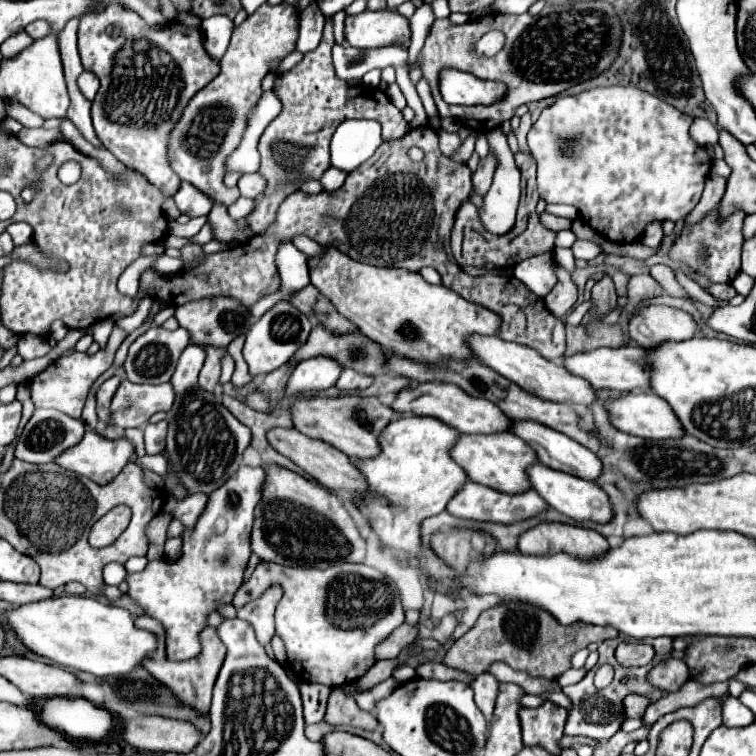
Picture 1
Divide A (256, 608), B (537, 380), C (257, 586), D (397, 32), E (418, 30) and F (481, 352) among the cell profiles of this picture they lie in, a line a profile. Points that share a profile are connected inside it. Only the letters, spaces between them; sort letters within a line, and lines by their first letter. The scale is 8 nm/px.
A
B F
C
D
E

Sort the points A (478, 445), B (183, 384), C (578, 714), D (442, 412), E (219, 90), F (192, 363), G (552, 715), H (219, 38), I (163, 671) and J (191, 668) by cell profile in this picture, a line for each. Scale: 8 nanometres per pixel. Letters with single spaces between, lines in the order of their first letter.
A
B F
C
D
E
G
H
I J

